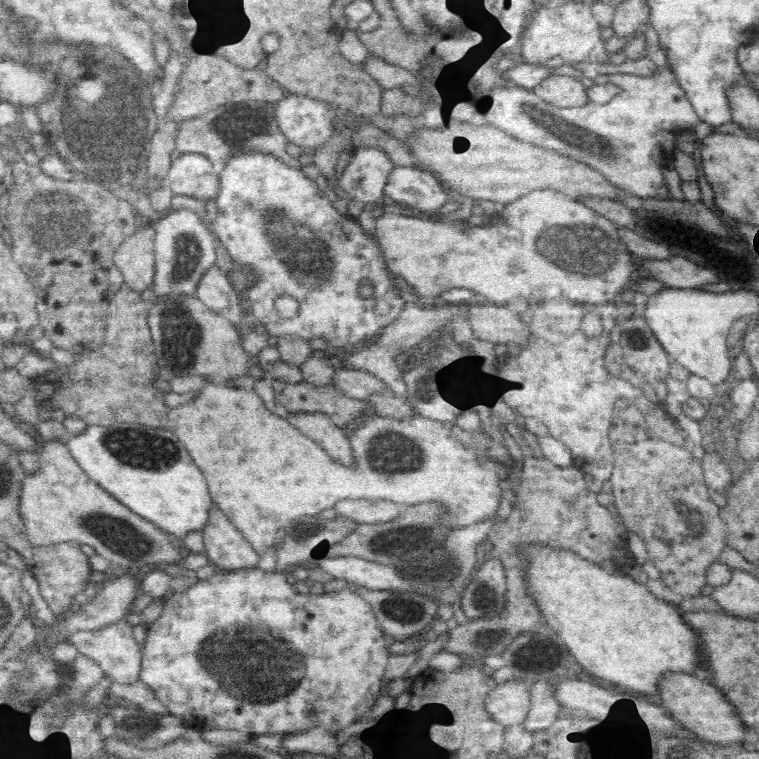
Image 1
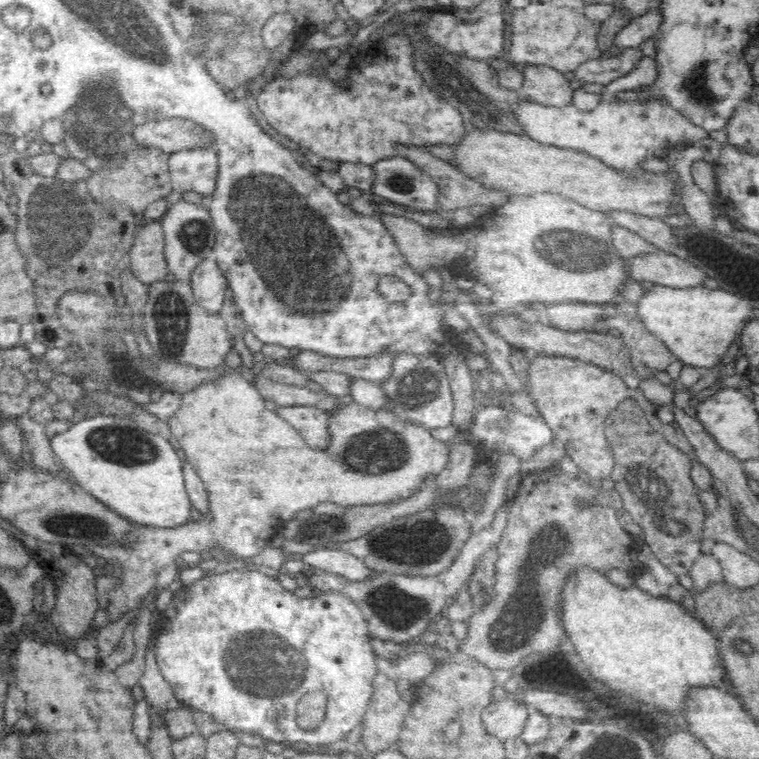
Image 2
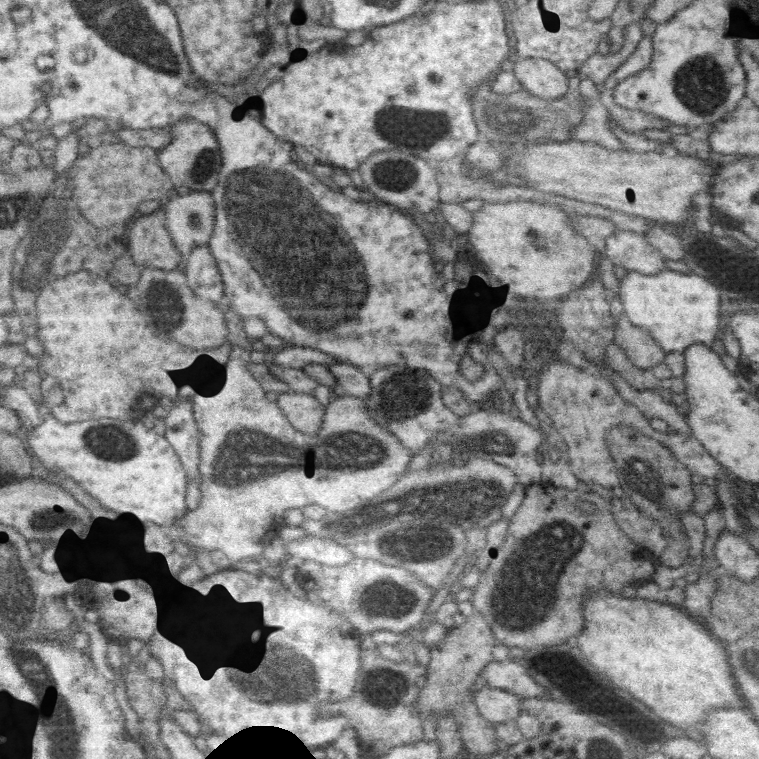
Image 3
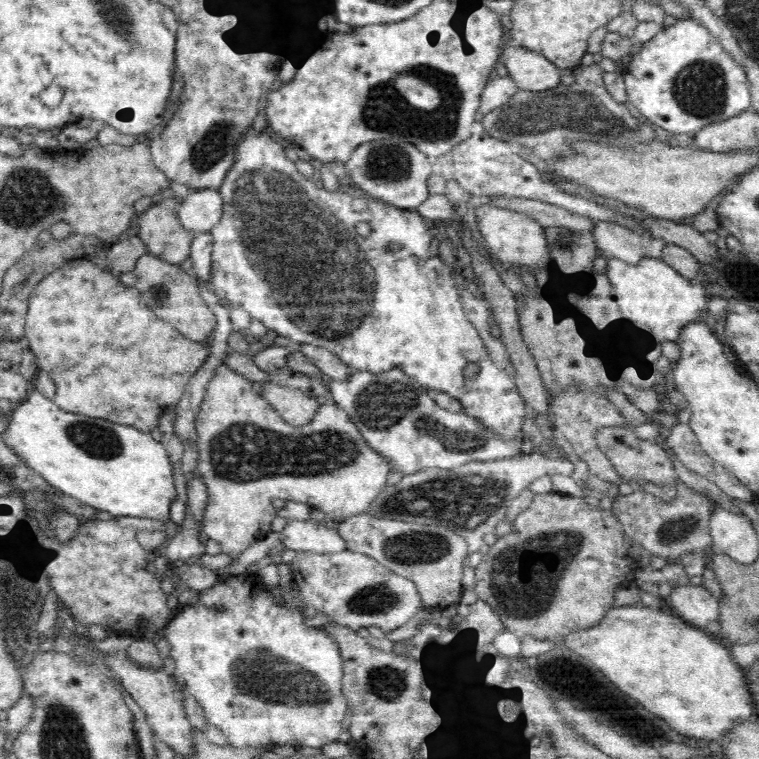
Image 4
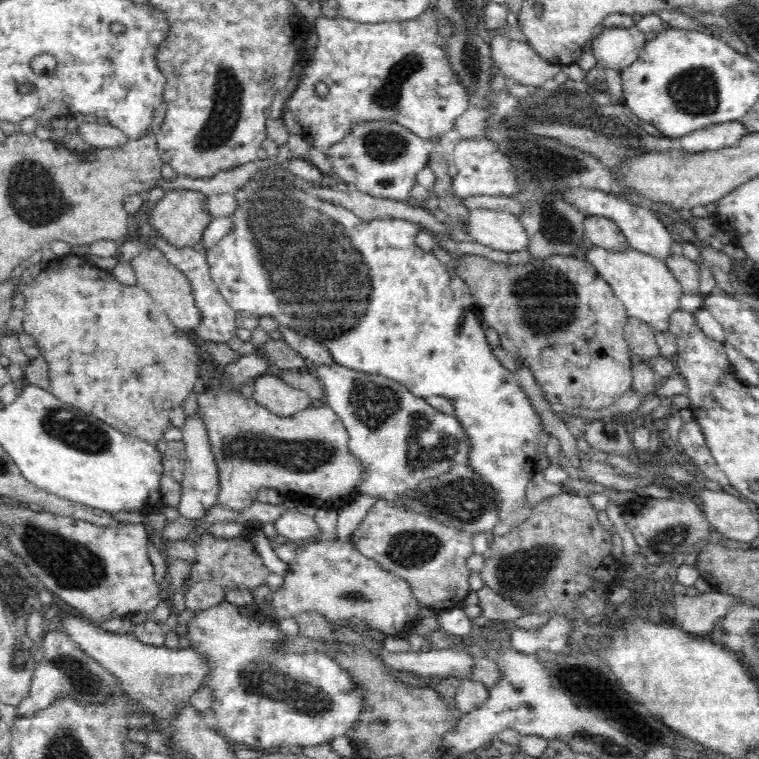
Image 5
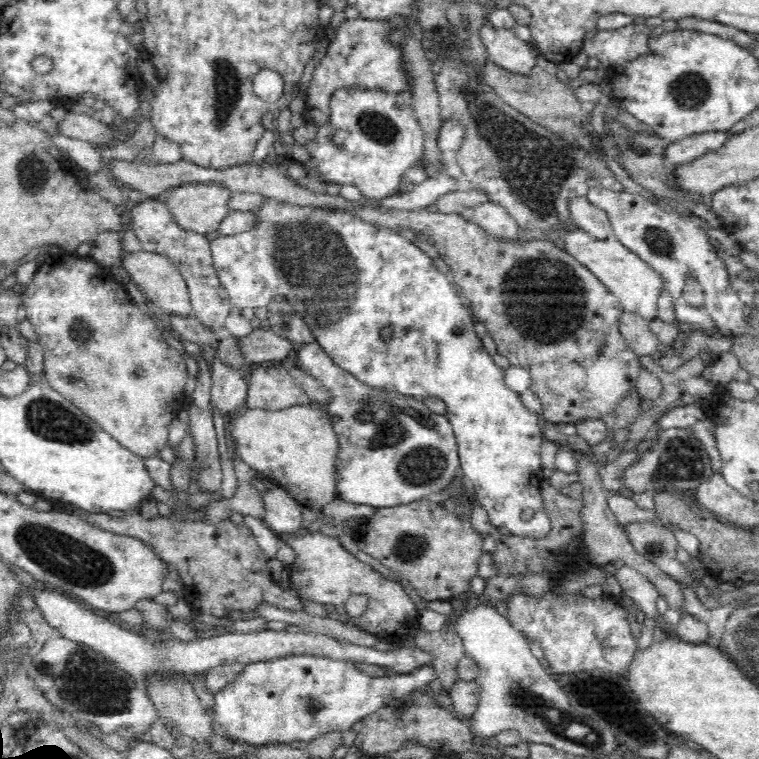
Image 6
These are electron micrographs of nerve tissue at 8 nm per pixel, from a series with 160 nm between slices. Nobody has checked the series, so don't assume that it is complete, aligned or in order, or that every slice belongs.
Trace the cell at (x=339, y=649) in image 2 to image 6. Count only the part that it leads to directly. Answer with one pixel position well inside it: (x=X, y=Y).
(x=285, y=699)

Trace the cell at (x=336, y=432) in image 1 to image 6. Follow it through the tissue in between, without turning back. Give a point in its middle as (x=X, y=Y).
(x=270, y=388)

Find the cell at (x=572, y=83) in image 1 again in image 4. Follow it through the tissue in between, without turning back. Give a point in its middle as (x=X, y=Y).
(x=531, y=71)

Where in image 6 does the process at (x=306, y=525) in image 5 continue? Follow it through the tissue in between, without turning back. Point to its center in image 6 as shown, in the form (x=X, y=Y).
(x=283, y=514)

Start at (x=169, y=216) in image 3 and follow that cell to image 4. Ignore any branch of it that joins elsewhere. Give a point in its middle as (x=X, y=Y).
(x=200, y=211)

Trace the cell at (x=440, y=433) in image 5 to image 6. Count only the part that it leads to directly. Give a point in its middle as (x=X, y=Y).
(x=388, y=458)

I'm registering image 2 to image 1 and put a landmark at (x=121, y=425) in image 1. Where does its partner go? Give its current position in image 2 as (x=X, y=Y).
(x=117, y=426)

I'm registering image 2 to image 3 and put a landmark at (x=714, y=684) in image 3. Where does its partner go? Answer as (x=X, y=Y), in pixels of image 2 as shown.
(x=718, y=682)

